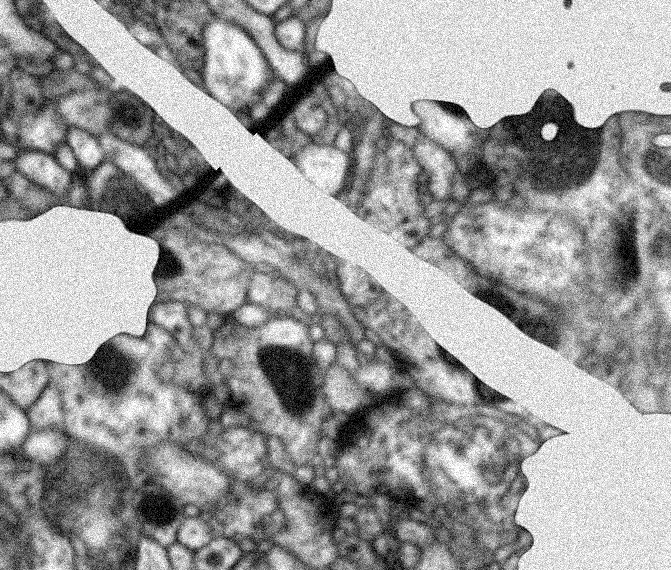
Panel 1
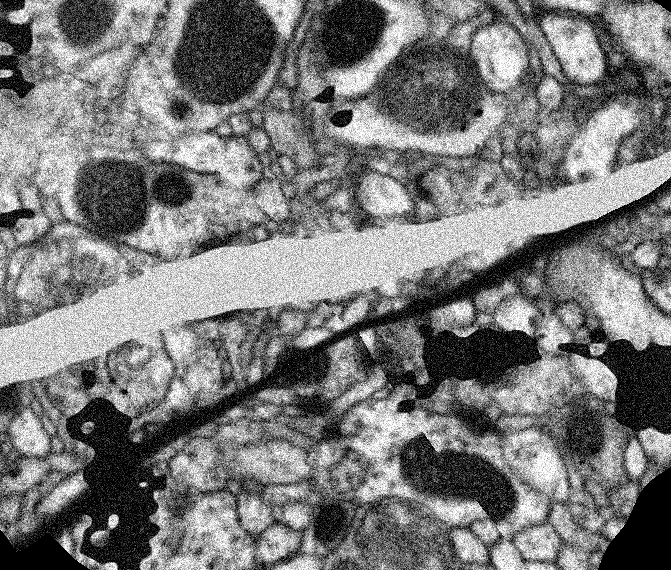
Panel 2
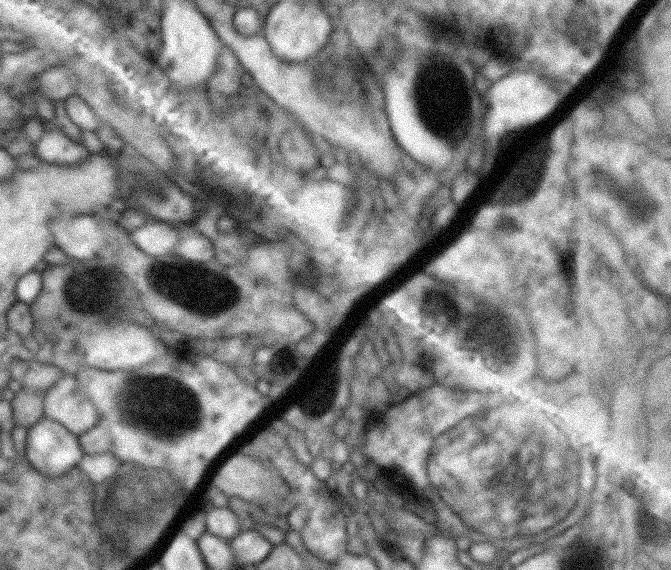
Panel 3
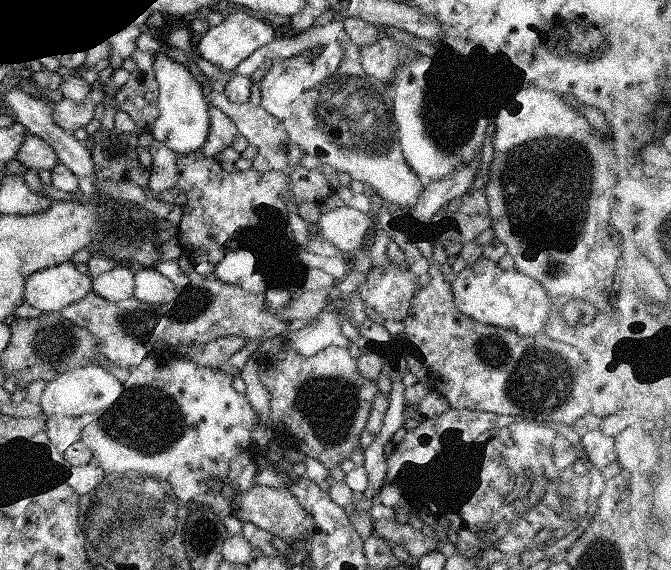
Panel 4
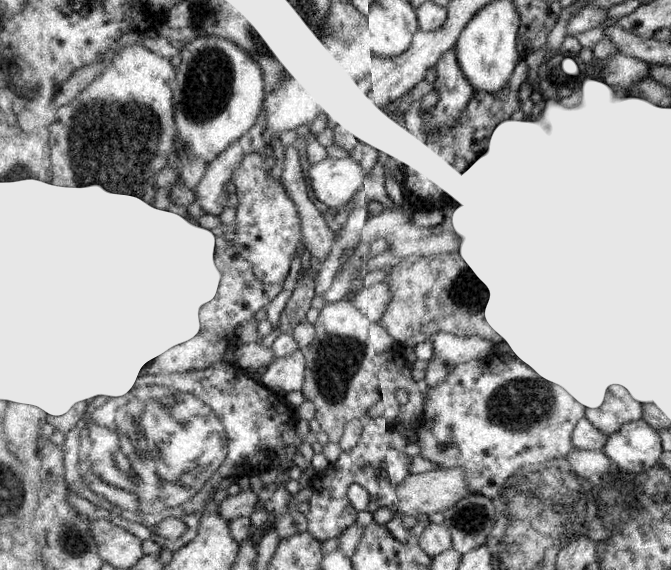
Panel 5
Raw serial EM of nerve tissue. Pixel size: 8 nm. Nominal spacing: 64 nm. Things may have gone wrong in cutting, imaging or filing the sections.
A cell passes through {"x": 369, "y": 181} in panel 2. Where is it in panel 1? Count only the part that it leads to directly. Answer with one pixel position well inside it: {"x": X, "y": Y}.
{"x": 323, "y": 170}

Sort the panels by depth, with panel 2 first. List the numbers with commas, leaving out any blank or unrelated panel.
2, 4, 3, 5, 1

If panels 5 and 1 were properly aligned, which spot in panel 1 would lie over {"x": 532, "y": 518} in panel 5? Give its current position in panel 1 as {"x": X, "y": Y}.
{"x": 96, "y": 509}

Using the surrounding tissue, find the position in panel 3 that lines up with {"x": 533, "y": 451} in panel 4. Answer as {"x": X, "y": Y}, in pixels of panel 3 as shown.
{"x": 521, "y": 437}

